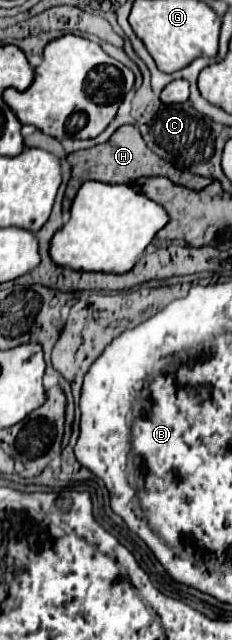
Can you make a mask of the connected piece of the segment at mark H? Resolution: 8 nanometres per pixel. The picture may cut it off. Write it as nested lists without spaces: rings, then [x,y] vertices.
[[[123,125],[119,127],[111,137],[109,141],[101,143],[101,145],[95,145],[91,149],[83,149],[83,151],[75,151],[75,153],[69,153],[67,155],[67,161],[71,163],[71,179],[67,183],[67,189],[65,189],[65,207],[69,209],[77,189],[85,183],[85,181],[103,181],[103,183],[131,183],[139,177],[167,177],[169,181],[173,181],[175,185],[183,185],[183,187],[189,187],[189,189],[203,189],[211,183],[211,179],[207,177],[195,177],[191,173],[183,173],[179,169],[175,169],[173,165],[167,165],[163,159],[155,157],[147,145],[143,145],[143,139],[139,137],[139,131],[135,131],[133,125]]]

